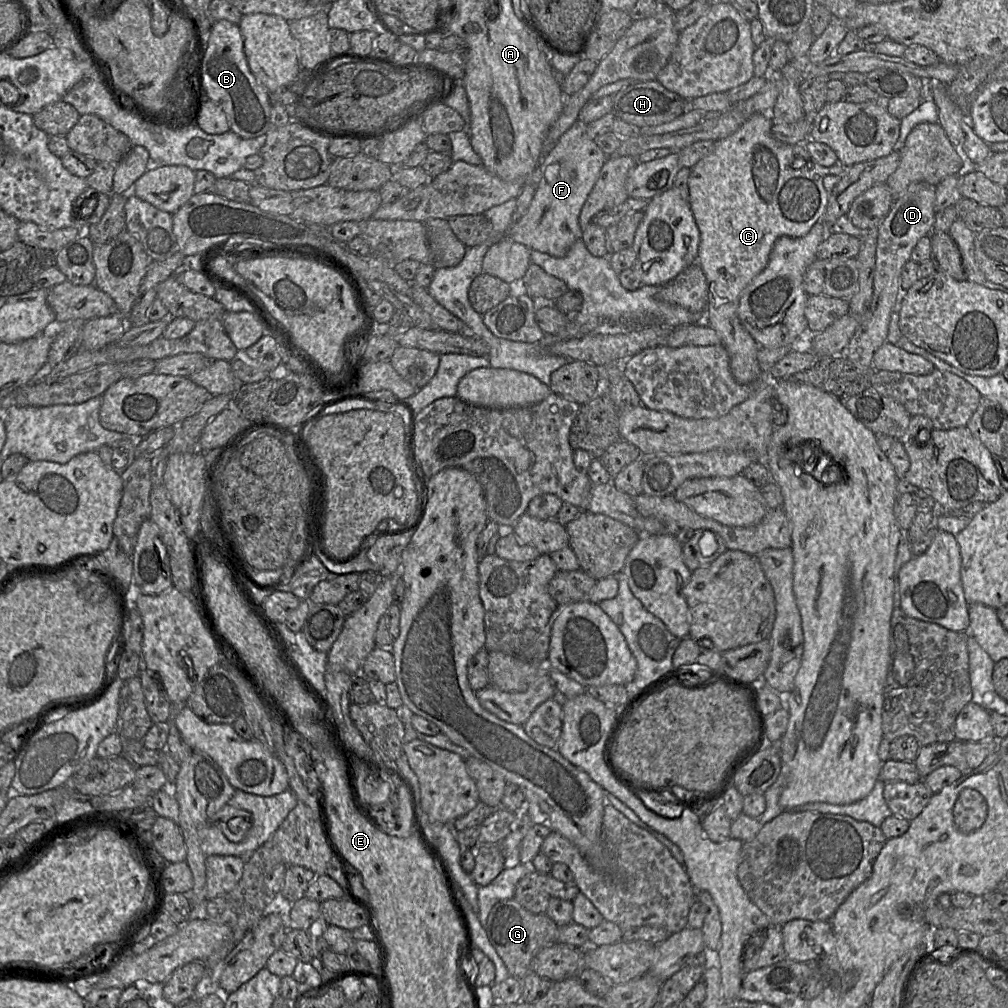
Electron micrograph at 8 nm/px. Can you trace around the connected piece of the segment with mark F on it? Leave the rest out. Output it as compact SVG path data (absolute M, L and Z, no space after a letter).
M577 120L557 141L555 146L545 152L539 165L539 183L527 212L509 229L506 236L531 250L553 257L564 257L571 246L581 239L582 228L579 224L581 209L595 185L599 173L608 156L596 145L587 132L588 124Z

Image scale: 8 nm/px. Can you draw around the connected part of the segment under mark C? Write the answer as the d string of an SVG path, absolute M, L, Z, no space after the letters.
M754 113L750 115L736 132L726 138L714 142L712 152L698 161L692 168L690 168L690 175L688 178L688 203L700 233L697 263L702 269L708 285L708 304L704 315L704 322L702 323L714 329L718 334L719 338L721 339L721 344L727 350L729 355L730 371L734 379L740 384L750 384L761 377L761 369L757 358L760 346L740 323L737 315L741 294L747 285L766 267L769 254L775 241L779 237L802 237L806 235L818 221L821 221L826 211L829 195L824 187L824 179L830 175L839 176L846 168L839 162L833 166L824 167L815 163L811 159L810 163L806 163L801 160L801 157L790 157L794 153L794 145L789 145L775 139L771 133L771 127L772 119L768 113Z

